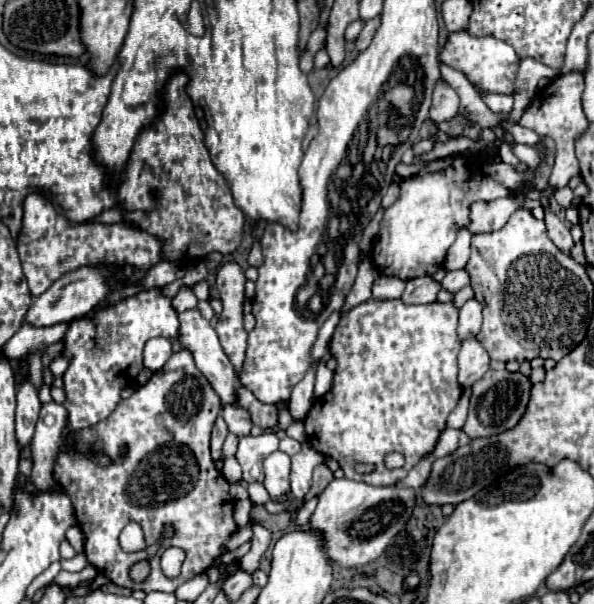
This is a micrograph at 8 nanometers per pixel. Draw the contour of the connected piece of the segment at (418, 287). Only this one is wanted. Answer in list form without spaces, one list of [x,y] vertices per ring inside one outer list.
[[[421,276],[415,280],[407,280],[407,288],[401,300],[405,304],[429,304],[435,302],[439,290],[441,290],[439,282],[433,282],[431,276]]]

